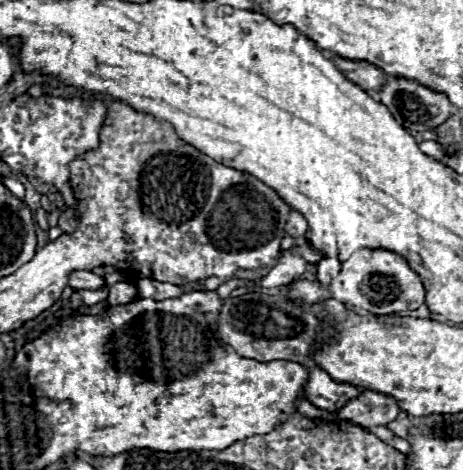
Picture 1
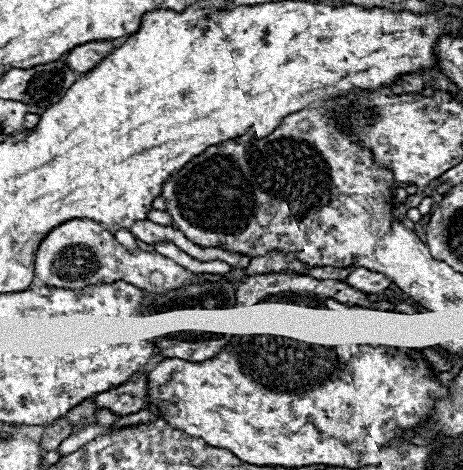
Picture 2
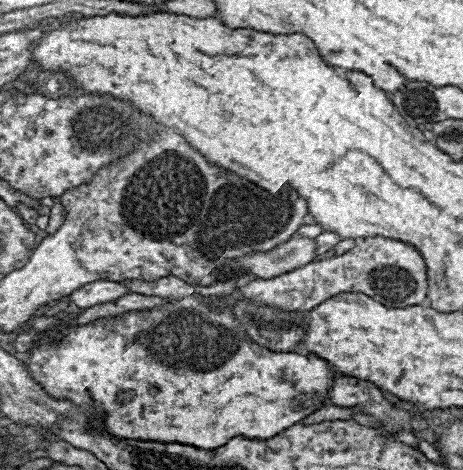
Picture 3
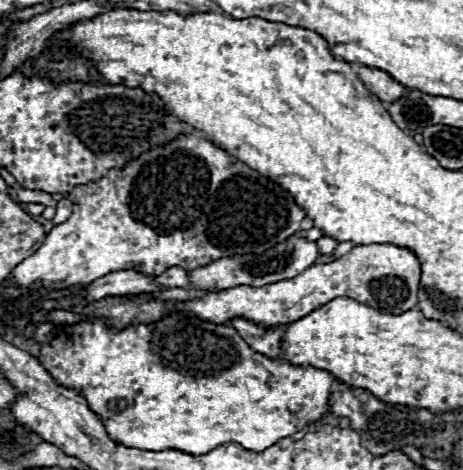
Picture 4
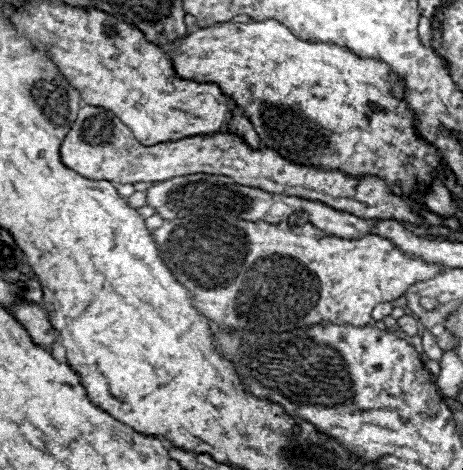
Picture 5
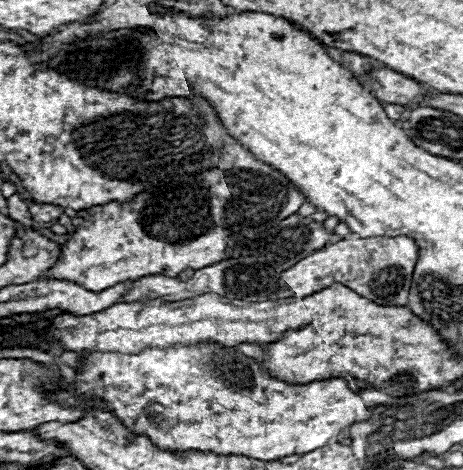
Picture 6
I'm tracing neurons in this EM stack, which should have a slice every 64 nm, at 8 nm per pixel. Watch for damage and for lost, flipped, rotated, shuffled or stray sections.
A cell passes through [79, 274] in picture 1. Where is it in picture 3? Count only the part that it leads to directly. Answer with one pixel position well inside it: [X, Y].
[97, 292]

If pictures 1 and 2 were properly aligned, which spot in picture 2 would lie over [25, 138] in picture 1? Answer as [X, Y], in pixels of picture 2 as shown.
[439, 137]

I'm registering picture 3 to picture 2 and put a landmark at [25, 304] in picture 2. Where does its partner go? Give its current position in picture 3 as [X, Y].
[438, 324]

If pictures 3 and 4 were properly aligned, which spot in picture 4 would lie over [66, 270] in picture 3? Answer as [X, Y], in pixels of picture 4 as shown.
[72, 263]

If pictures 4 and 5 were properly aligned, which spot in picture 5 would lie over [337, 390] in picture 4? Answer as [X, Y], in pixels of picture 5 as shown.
[181, 54]

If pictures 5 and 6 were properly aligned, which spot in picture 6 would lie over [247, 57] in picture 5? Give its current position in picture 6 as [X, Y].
[281, 419]

